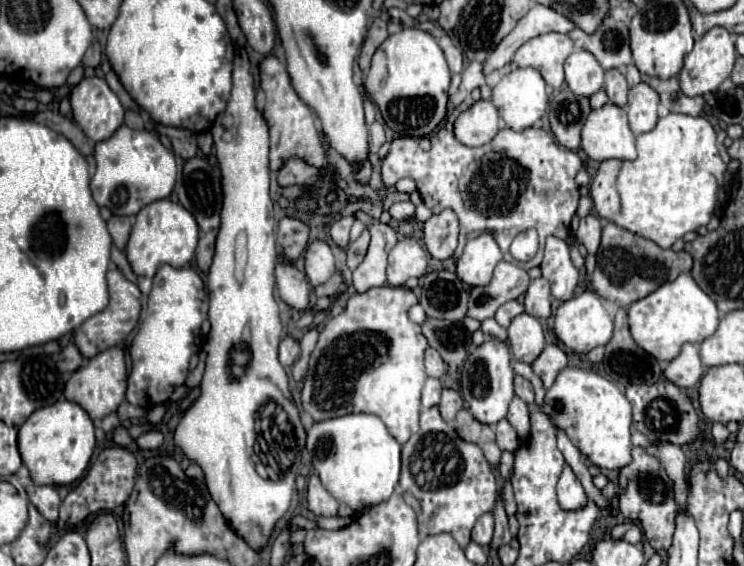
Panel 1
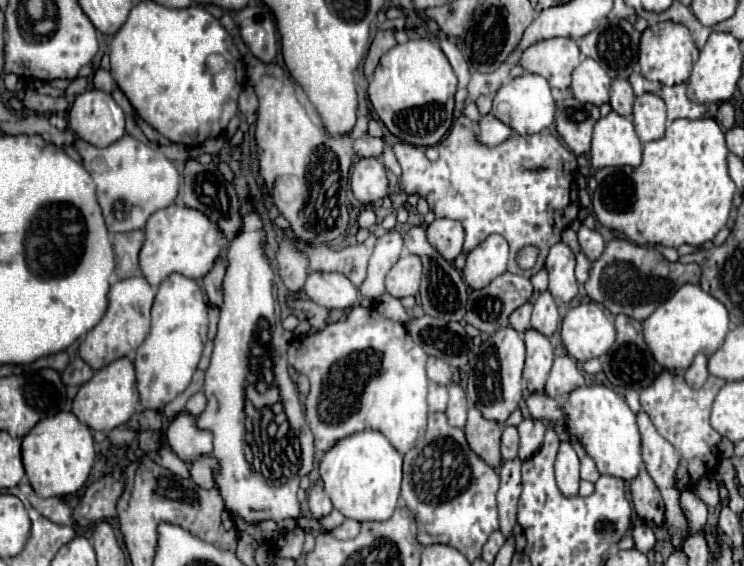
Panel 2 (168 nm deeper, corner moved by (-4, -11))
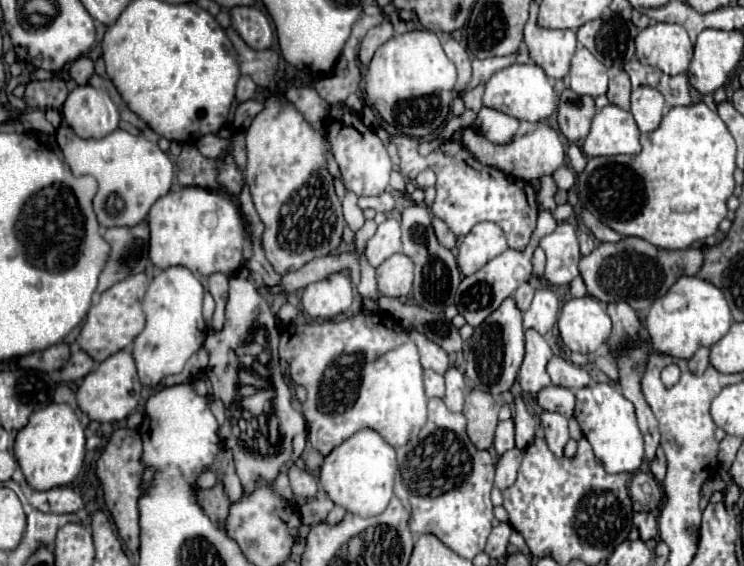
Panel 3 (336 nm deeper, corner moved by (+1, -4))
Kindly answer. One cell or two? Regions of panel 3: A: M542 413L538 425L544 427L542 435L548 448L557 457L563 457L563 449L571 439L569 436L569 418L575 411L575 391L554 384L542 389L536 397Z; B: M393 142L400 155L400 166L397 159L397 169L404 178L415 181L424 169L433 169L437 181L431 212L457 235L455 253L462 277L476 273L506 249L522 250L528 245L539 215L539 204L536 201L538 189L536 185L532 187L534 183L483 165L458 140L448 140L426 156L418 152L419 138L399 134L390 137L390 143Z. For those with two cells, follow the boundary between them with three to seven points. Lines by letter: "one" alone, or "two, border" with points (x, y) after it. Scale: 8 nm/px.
A: two, border (544, 410), (559, 412), (568, 418)
B: two, border (458, 239), (478, 222), (489, 220), (501, 230), (509, 247)

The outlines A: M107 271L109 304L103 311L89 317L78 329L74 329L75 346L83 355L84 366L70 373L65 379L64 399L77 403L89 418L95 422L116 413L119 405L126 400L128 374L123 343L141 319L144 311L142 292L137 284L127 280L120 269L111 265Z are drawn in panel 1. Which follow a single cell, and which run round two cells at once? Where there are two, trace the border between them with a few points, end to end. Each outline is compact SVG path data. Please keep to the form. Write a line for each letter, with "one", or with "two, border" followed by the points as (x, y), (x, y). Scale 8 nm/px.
A: two, border (122, 345), (110, 346), (85, 360)

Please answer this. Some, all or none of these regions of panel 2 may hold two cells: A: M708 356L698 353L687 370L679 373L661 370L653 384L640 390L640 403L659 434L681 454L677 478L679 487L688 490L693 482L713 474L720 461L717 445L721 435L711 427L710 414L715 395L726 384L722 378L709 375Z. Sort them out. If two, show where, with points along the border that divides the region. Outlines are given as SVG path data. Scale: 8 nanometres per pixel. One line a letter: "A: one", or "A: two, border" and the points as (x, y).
A: two, border (681, 373), (682, 378), (691, 387), (697, 388), (710, 375)

